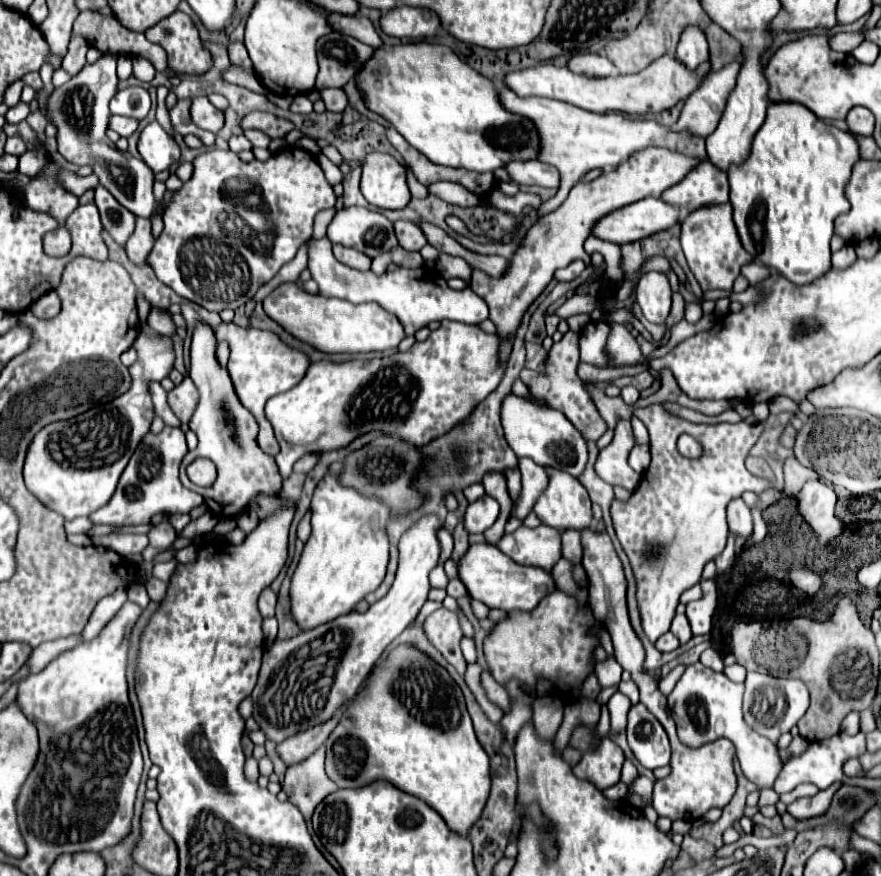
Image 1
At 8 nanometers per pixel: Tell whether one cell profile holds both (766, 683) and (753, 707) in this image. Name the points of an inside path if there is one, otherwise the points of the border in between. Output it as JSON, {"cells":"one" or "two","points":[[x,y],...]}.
{"cells":"one","points":[[760,696]]}

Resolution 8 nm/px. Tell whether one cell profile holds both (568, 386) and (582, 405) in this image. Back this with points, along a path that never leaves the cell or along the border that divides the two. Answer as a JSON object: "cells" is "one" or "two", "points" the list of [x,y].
{"cells":"one","points":[[582,398]]}

